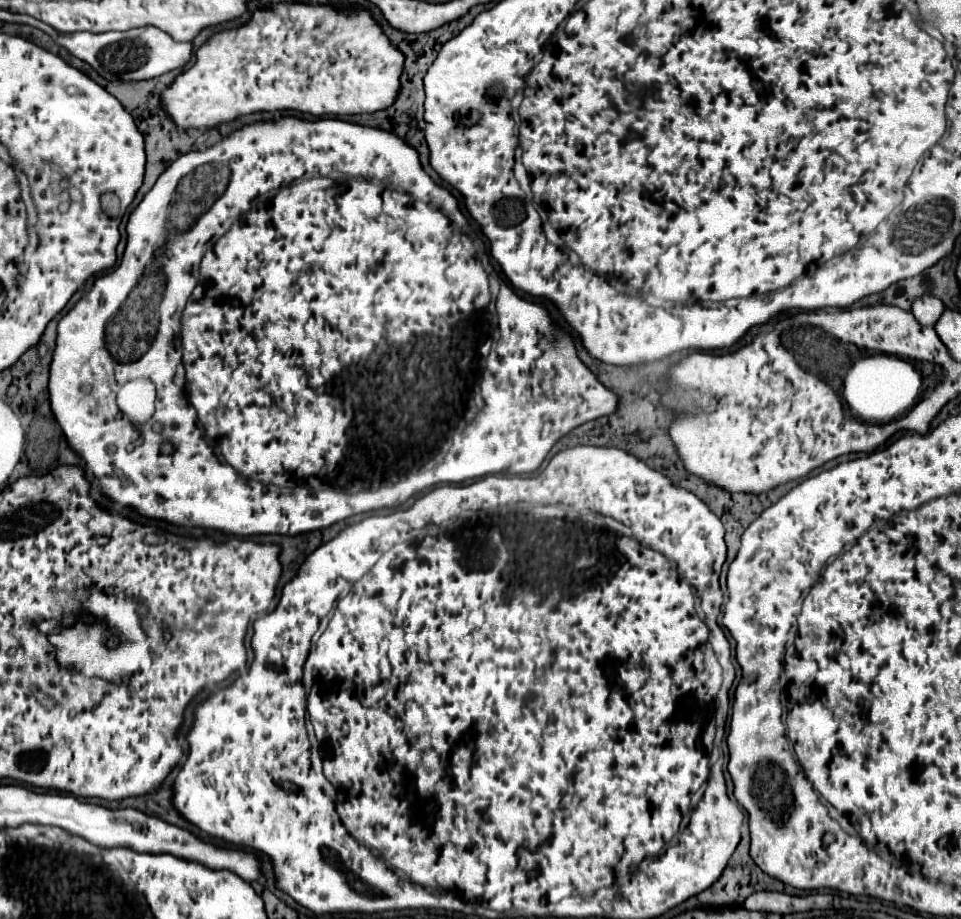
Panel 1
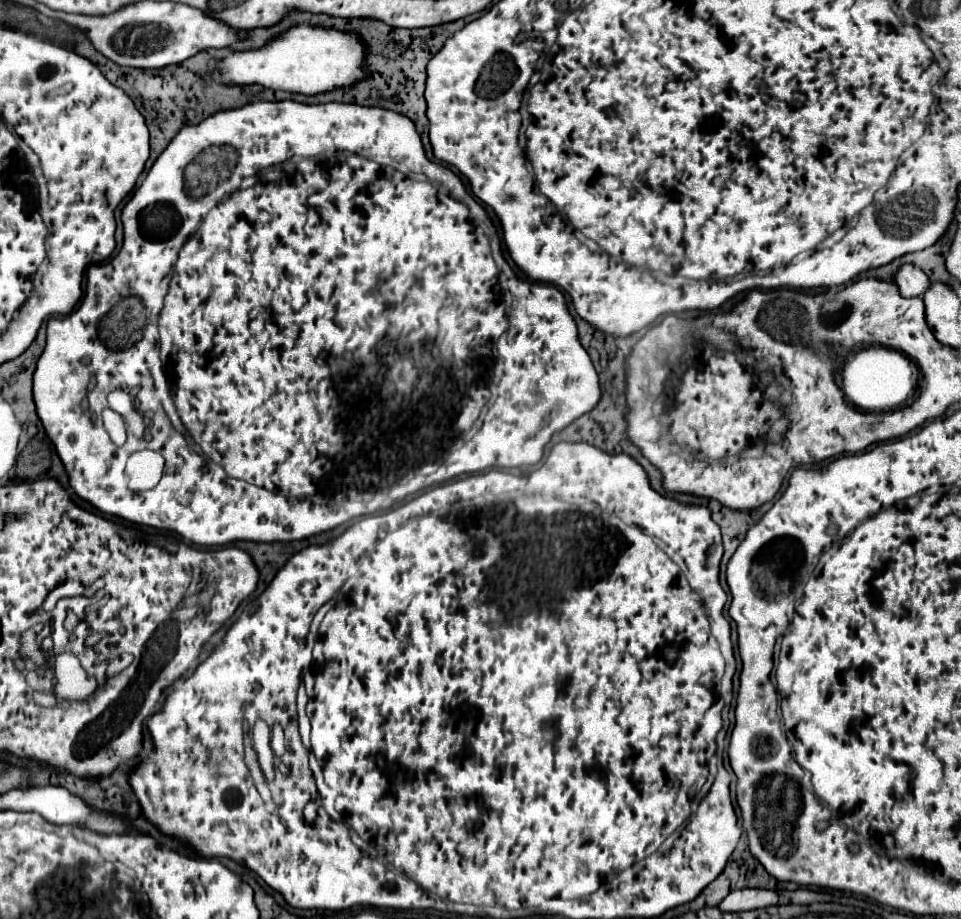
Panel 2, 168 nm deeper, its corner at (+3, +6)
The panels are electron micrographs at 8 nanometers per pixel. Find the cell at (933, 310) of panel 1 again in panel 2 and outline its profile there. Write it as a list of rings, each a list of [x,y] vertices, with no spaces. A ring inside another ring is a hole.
[[[901,265],[895,271],[895,283],[903,297],[921,297],[929,287],[929,277],[915,265]]]

